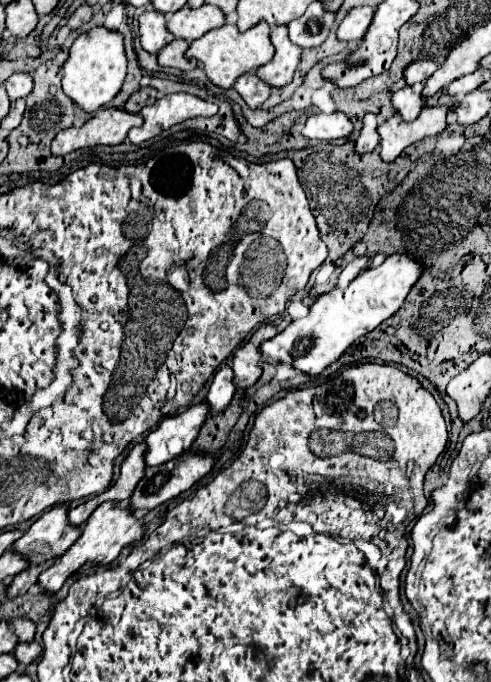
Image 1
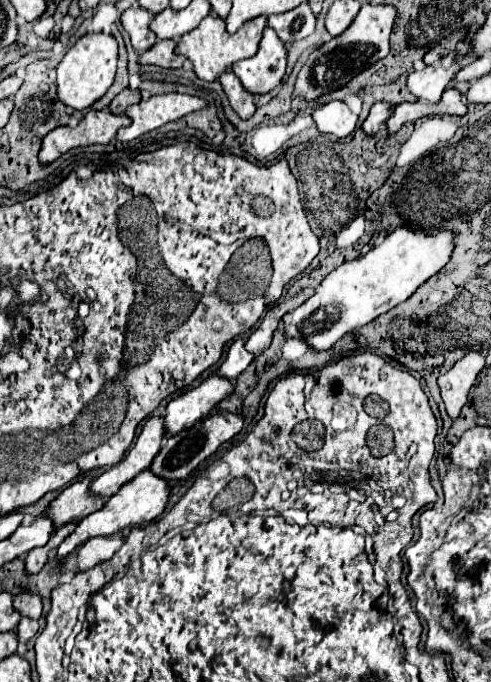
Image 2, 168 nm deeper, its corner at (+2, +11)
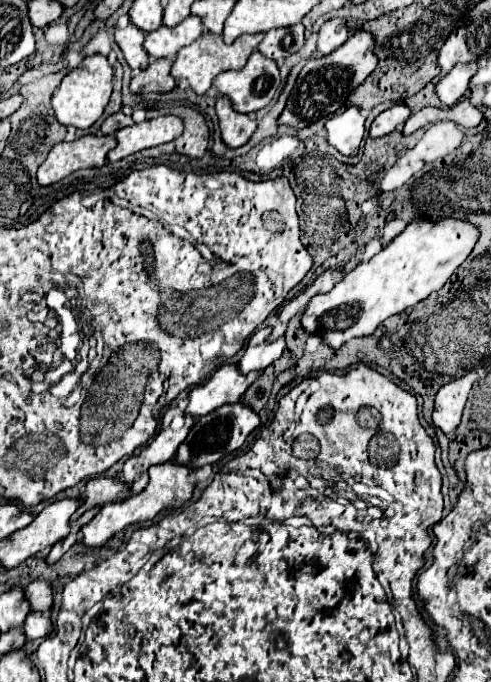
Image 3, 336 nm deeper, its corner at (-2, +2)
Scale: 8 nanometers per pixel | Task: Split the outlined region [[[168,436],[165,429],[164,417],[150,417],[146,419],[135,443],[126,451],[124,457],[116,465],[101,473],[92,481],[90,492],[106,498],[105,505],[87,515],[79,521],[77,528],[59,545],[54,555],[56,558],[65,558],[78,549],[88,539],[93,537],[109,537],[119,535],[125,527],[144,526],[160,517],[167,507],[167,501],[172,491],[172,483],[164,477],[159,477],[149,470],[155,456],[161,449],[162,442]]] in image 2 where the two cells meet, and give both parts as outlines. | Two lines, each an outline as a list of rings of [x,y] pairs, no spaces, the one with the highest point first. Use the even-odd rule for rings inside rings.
[[[163,416],[146,419],[135,443],[116,465],[109,466],[92,481],[90,492],[106,499],[117,494],[125,483],[132,481],[141,471],[149,469],[167,436]]]
[[[149,469],[141,471],[132,481],[125,483],[119,488],[118,493],[108,497],[105,505],[87,515],[83,520],[79,521],[77,528],[59,545],[54,555],[56,558],[65,558],[69,554],[78,549],[88,539],[93,537],[109,537],[119,535],[125,527],[144,526],[150,524],[151,521],[160,517],[167,507],[167,501],[172,491],[172,483],[164,477],[159,477]]]

